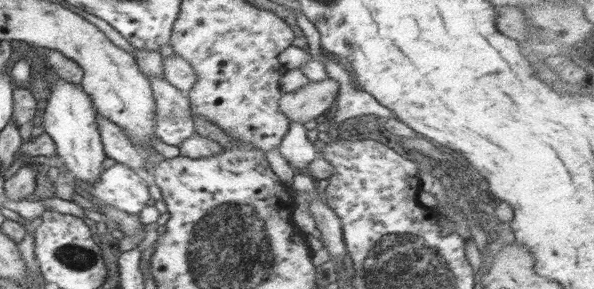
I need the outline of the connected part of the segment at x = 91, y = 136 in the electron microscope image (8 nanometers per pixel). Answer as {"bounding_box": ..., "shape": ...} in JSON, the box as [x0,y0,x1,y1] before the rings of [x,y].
{"bounding_box":[42,71,107,185],"shape":[[[52,71],[47,75],[47,80],[49,97],[42,122],[45,132],[55,143],[57,155],[64,158],[63,167],[73,172],[78,179],[89,181],[93,185],[99,181],[101,165],[107,158],[100,139],[98,109],[83,88],[67,83]]]}

